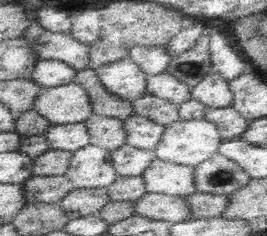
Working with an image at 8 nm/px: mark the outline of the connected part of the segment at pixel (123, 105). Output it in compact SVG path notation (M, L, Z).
M79 70L75 82L83 85L89 93L94 114L120 120L129 119L135 114L134 103L110 93L95 70Z

